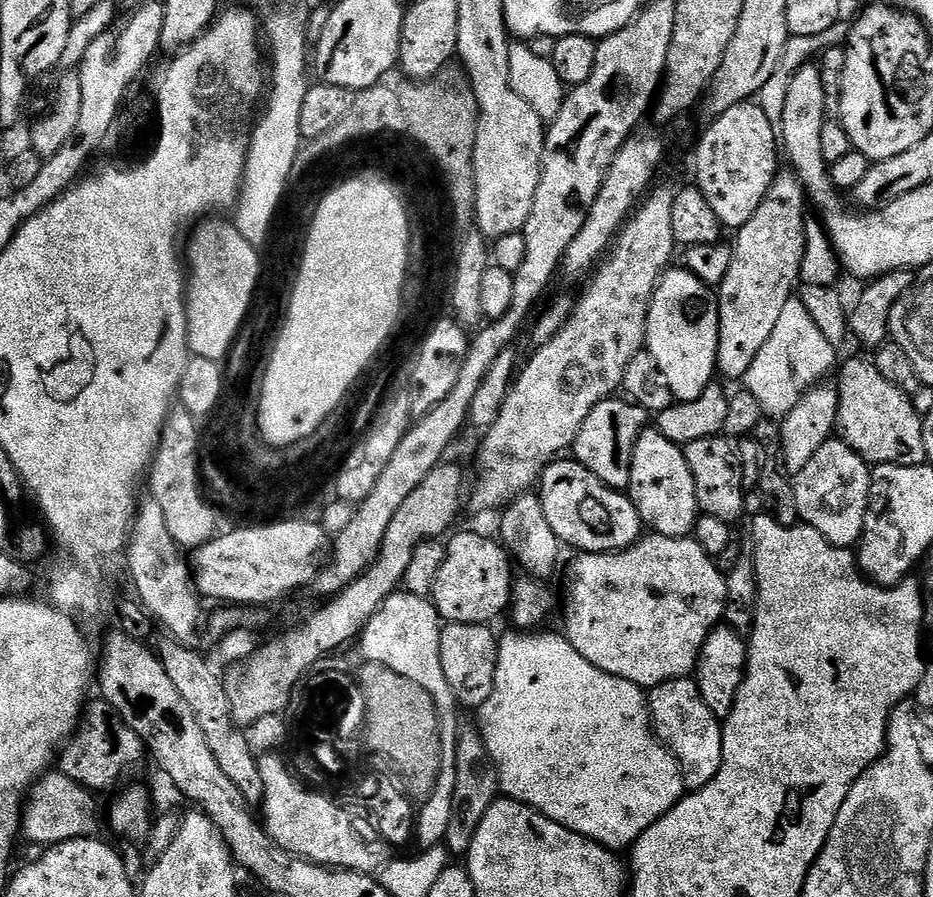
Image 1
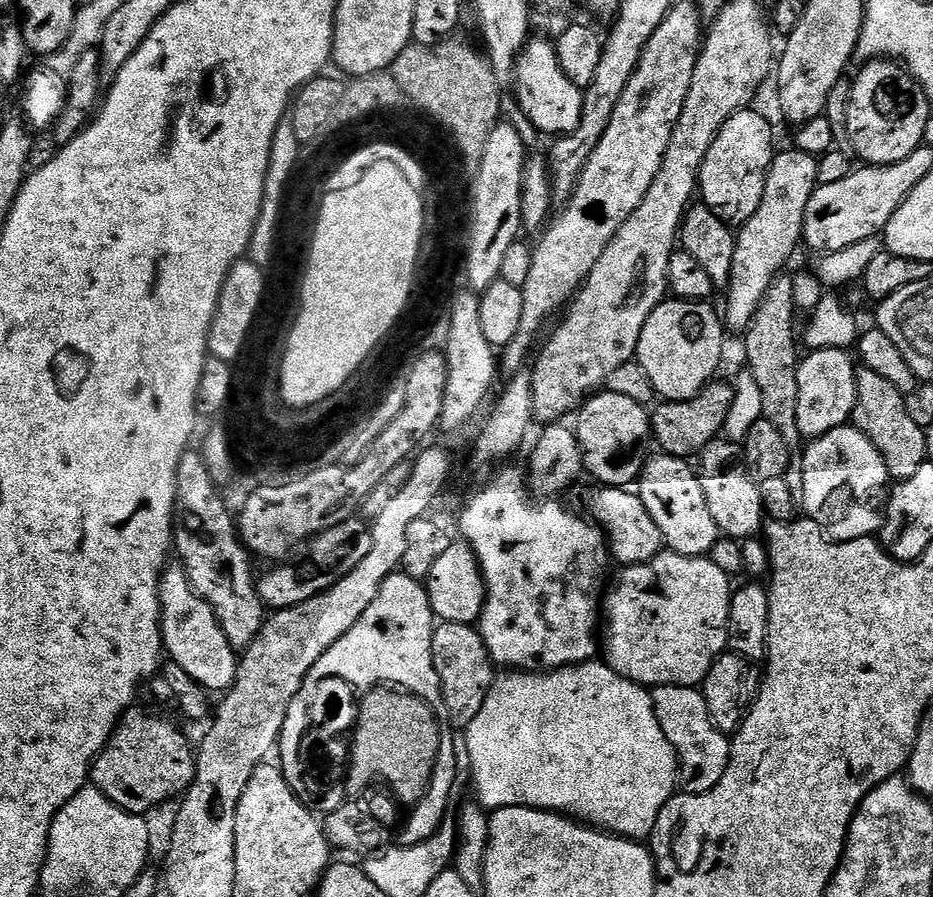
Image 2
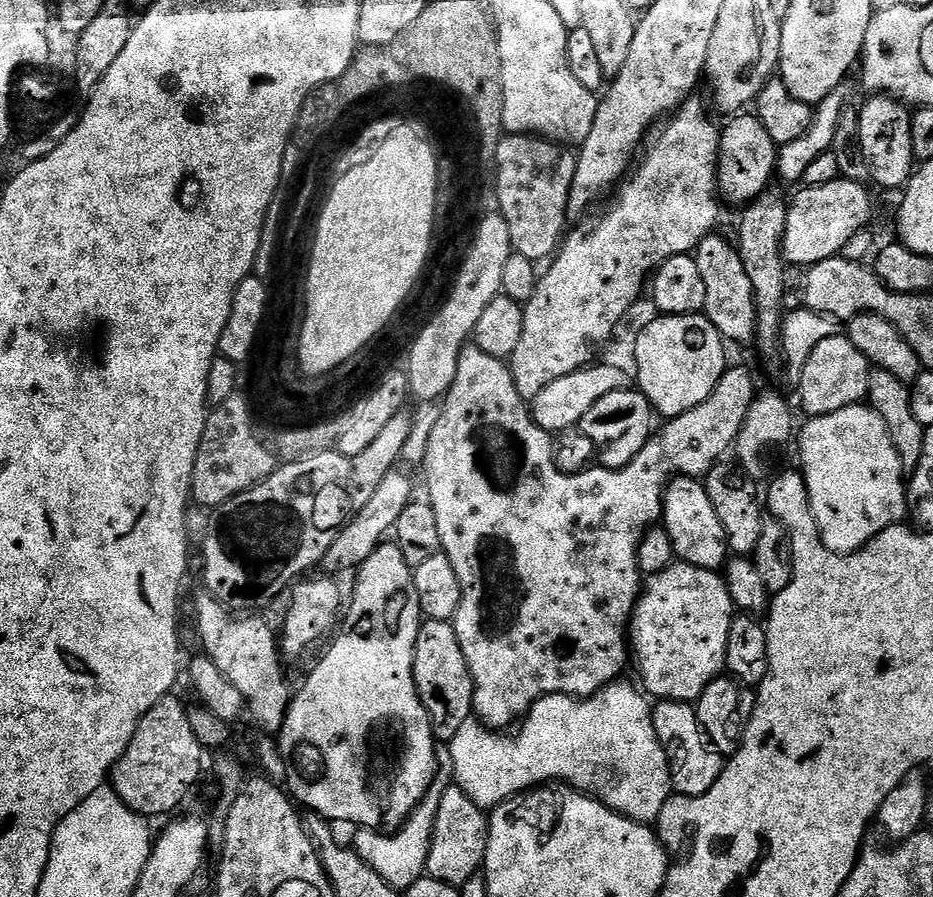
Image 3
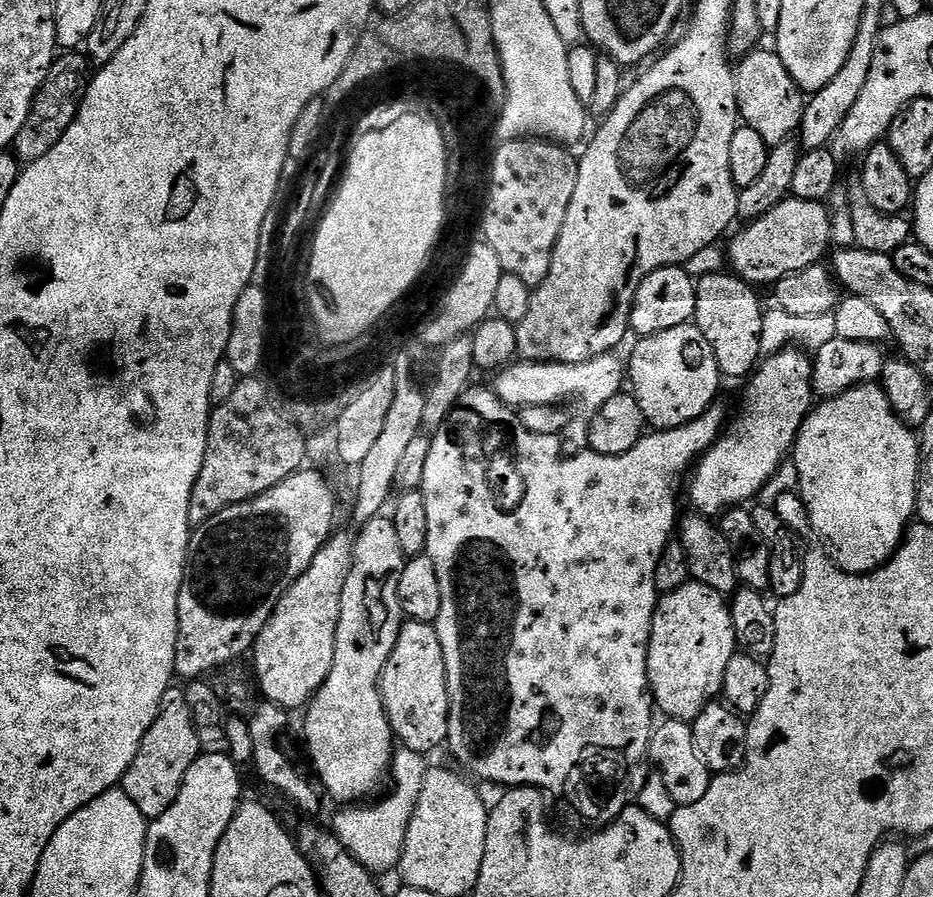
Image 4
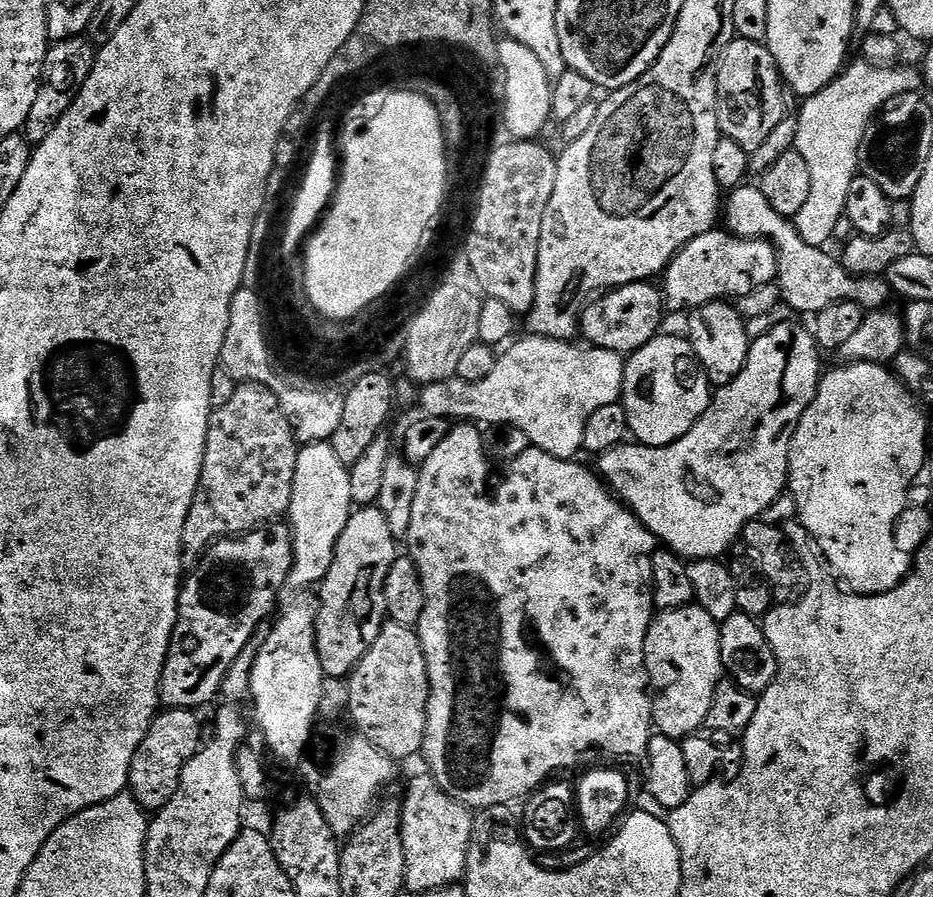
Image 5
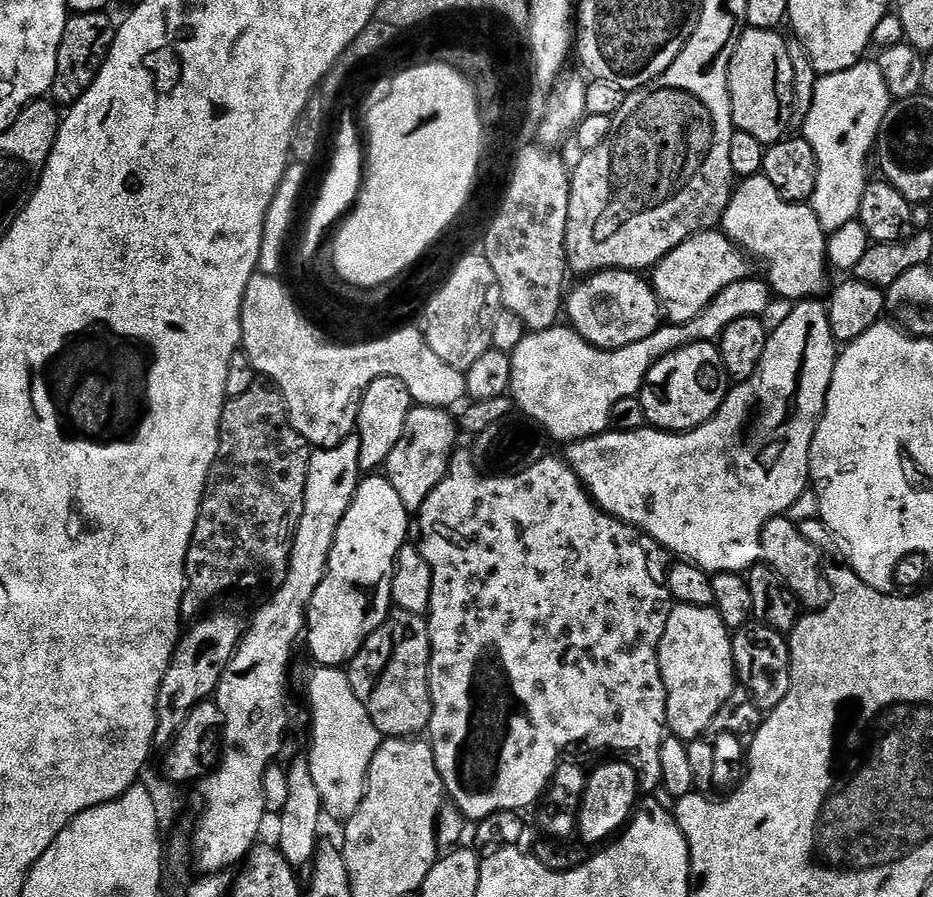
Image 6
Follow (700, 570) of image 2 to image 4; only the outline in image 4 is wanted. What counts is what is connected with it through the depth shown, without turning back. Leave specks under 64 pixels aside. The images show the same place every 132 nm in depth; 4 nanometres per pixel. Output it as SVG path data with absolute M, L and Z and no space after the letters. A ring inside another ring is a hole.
M689 582L673 592L665 592L659 597L652 623L652 637L648 647L648 683L655 707L673 720L695 720L708 704L721 695L726 665L738 650L736 631L732 621L732 610L725 593L705 584Z

